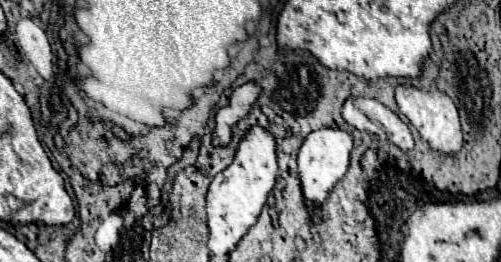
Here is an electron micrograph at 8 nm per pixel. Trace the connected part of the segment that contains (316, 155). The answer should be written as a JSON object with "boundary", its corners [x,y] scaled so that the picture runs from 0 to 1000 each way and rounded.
{"boundary":[[[643,489],[615,511],[595,588],[595,664],[599,664],[599,702],[603,702],[603,763],[611,794],[623,794],[627,809],[643,802],[651,748],[695,649],[699,573],[703,573],[703,519],[687,496]]]}

